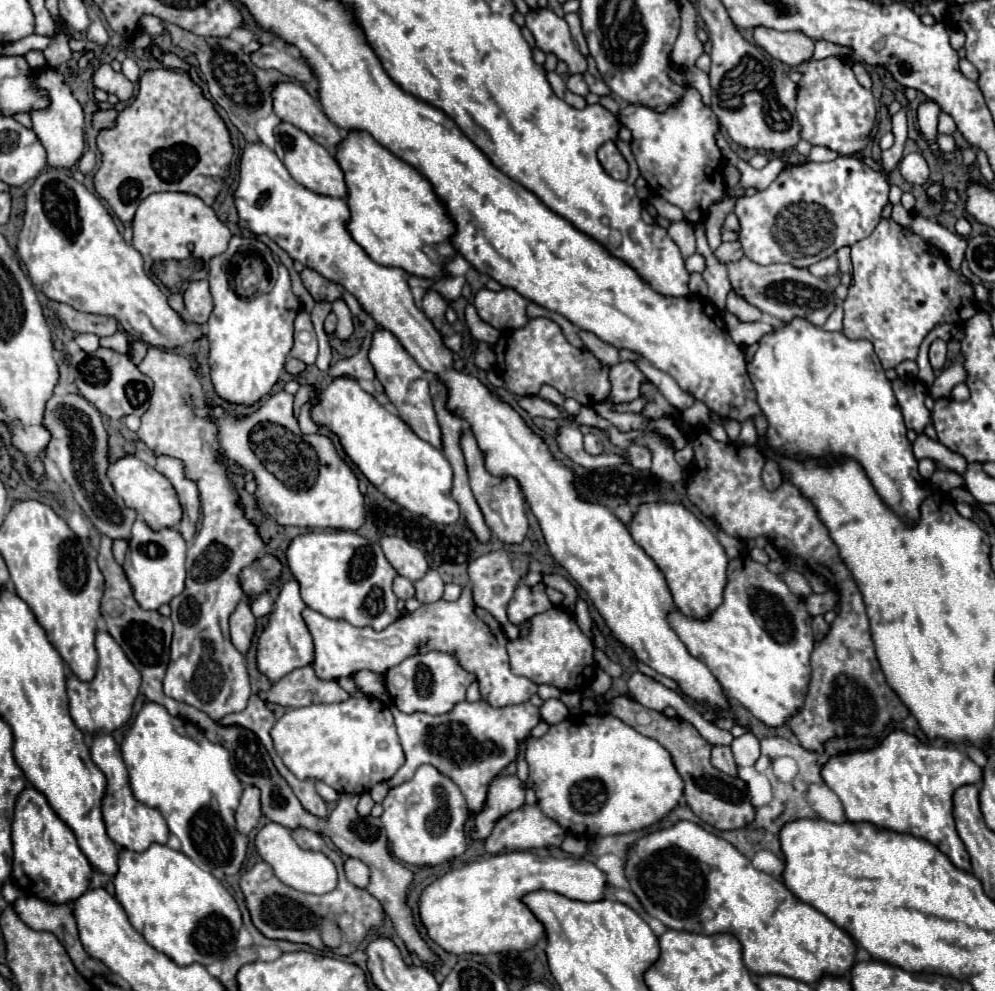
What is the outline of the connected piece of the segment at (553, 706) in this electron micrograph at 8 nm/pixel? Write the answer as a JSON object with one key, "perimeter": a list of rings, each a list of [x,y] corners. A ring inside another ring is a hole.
{"perimeter":[[[547,700],[541,706],[541,718],[547,724],[559,724],[559,720],[565,720],[569,716],[569,708],[561,700]]]}

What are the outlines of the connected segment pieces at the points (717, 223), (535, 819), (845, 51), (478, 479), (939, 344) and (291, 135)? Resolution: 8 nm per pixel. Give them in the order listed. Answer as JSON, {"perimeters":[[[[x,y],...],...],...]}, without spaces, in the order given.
{"perimeters":[[[[729,188],[729,190],[727,190],[727,196],[711,208],[711,212],[709,212],[707,220],[705,220],[705,230],[707,230],[707,240],[709,240],[709,248],[711,248],[711,250],[715,250],[715,248],[721,244],[719,232],[721,232],[721,226],[723,226],[725,216],[727,216],[729,212],[733,212],[733,204],[735,204],[735,194],[733,194],[733,190]]],[[[523,806],[495,824],[493,832],[485,840],[485,850],[489,854],[499,854],[505,850],[545,848],[549,844],[561,846],[565,836],[567,832],[559,828],[555,820],[543,816],[537,806]]],[[[817,40],[817,42],[815,42],[813,58],[815,58],[815,60],[823,60],[823,58],[829,58],[829,56],[849,58],[849,56],[851,56],[851,48],[839,46],[839,44],[833,44],[833,42],[827,42],[827,40]]],[[[471,430],[461,434],[461,450],[467,462],[467,474],[469,474],[469,482],[471,482],[471,490],[475,494],[475,500],[485,516],[487,526],[491,528],[491,532],[495,532],[495,536],[507,544],[519,544],[523,542],[525,534],[527,534],[527,516],[525,516],[525,504],[523,504],[523,494],[521,488],[517,484],[515,478],[505,476],[493,476],[487,472],[485,468],[485,454],[479,450],[477,440],[473,436]]],[[[935,340],[929,346],[929,362],[931,362],[931,366],[933,366],[935,372],[939,372],[939,370],[945,368],[945,362],[947,362],[947,342]]],[[[287,122],[279,124],[275,138],[277,138],[275,152],[277,152],[279,160],[287,166],[289,174],[301,186],[309,188],[315,194],[343,198],[343,200],[347,198],[347,186],[345,186],[345,180],[343,180],[343,170],[329,150],[325,150],[321,144],[317,144],[313,138],[309,138],[303,130],[299,130],[299,128],[295,128],[293,124],[287,124]]]]}

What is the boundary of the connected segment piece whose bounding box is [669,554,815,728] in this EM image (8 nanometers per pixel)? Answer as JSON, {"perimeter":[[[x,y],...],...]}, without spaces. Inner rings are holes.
{"perimeter":[[[735,558],[729,562],[727,568],[727,586],[725,586],[725,600],[723,604],[707,618],[707,620],[693,620],[679,612],[669,616],[671,628],[679,634],[681,642],[687,646],[689,654],[701,660],[711,674],[719,680],[719,684],[739,700],[755,718],[771,728],[785,726],[793,714],[805,702],[811,666],[809,656],[813,652],[813,630],[811,630],[811,616],[805,610],[803,598],[797,596],[797,614],[795,614],[795,594],[783,584],[783,580],[769,572],[763,564],[749,558]]]}

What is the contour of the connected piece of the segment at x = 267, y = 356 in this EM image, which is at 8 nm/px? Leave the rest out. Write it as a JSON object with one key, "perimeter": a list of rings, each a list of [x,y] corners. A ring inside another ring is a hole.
{"perimeter":[[[225,254],[215,256],[209,270],[209,286],[213,296],[213,312],[207,322],[211,382],[221,400],[239,406],[253,406],[271,392],[283,372],[293,344],[293,320],[301,310],[301,304],[291,292],[289,272],[281,262],[273,290],[253,298],[235,296],[235,290],[227,282],[227,272],[223,268],[225,262]]]}

